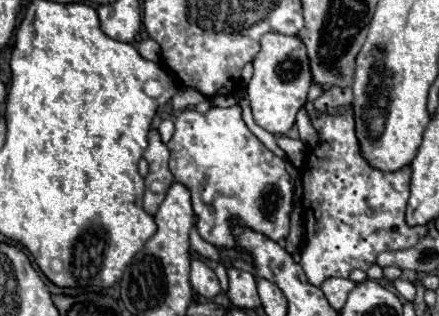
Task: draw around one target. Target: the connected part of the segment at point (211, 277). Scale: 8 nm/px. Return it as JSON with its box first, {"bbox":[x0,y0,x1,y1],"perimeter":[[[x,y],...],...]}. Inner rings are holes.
{"bbox":[191,260,221,298],"perimeter":[[[199,260],[191,262],[191,286],[197,294],[201,294],[205,298],[215,298],[221,292],[215,272]]]}

